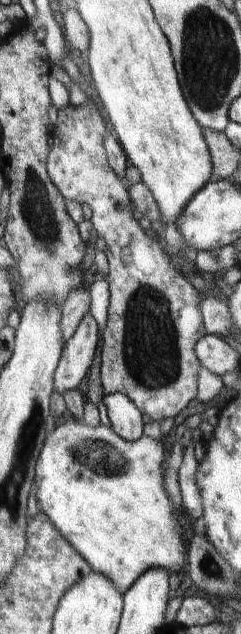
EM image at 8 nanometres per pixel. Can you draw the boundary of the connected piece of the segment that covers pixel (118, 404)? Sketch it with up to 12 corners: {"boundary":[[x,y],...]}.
{"boundary":[[105,395],[111,428],[129,442],[144,436],[142,414],[127,395]]}

